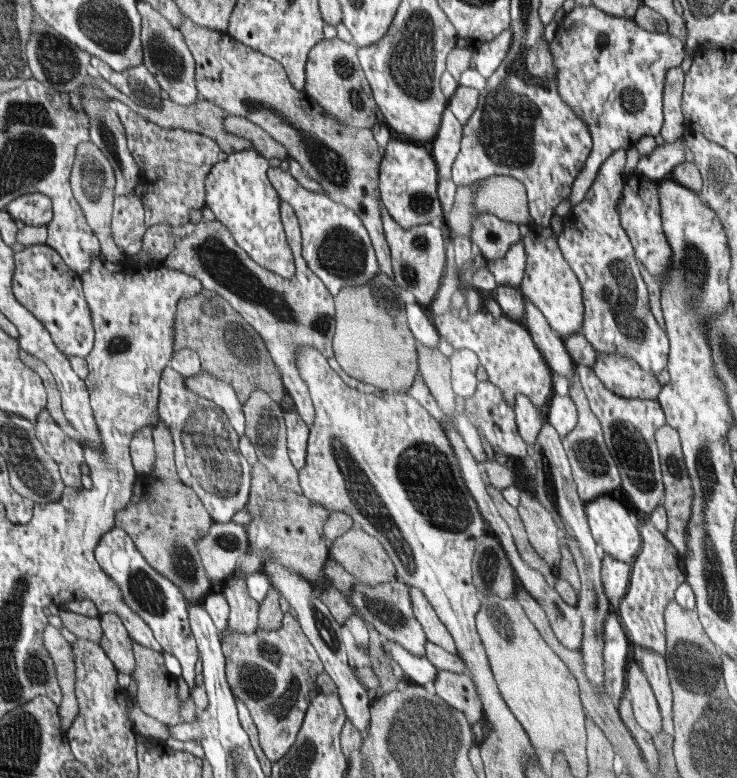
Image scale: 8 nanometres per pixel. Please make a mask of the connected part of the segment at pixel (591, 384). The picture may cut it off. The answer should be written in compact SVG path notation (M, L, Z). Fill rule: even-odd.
M576 366L576 375L589 400L589 408L600 418L605 442L610 453L616 458L615 464L622 475L622 490L632 504L644 514L657 530L665 534L669 524L663 506L665 498L664 476L661 473L660 450L657 449L655 433L667 425L667 417L657 400L632 398L626 399L610 392L602 384L592 367Z

